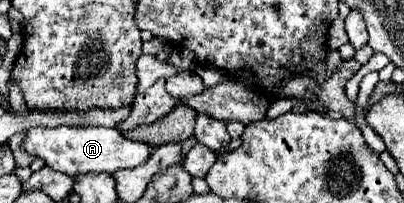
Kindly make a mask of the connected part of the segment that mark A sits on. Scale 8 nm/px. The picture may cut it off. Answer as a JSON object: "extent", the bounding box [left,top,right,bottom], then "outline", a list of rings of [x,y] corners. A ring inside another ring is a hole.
{"extent":[21,126,153,176],"outline":[[[35,126],[25,132],[21,148],[45,162],[45,166],[63,172],[67,176],[77,176],[85,172],[107,172],[111,174],[113,170],[119,168],[133,168],[149,156],[153,150],[151,146],[145,146],[143,142],[133,142],[125,138],[119,130],[115,128],[77,128],[77,126],[55,126],[55,128],[43,128]]]}

